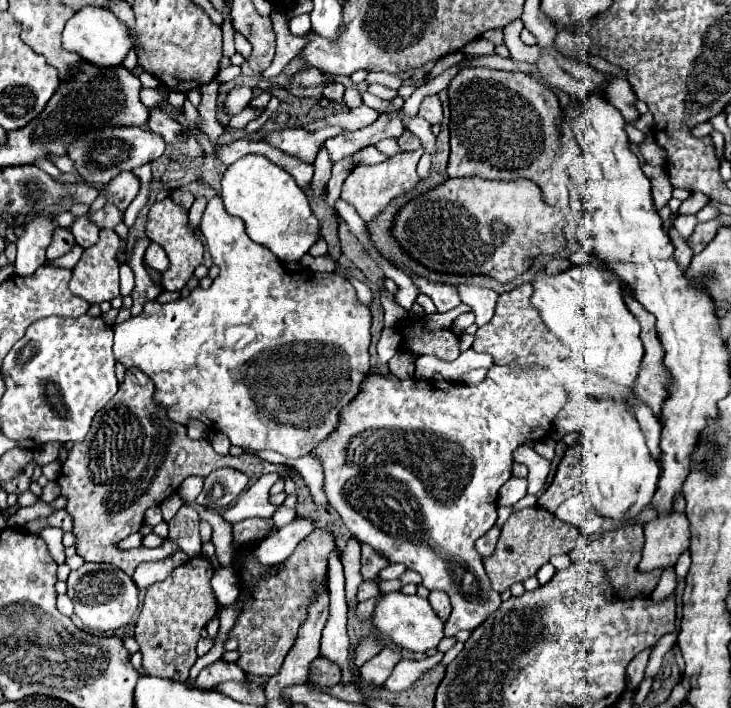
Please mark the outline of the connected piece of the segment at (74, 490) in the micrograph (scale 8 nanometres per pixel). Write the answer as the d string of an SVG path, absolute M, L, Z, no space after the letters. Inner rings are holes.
M128 370L124 384L120 384L116 396L104 406L106 410L100 410L98 416L92 422L92 428L88 432L90 438L82 440L80 444L74 444L68 460L62 464L62 472L58 478L58 484L62 486L62 496L68 498L66 512L74 520L74 536L76 536L76 552L86 560L86 562L108 562L114 564L118 570L126 572L132 576L136 566L140 562L162 560L179 550L179 546L166 539L162 546L157 548L139 547L132 550L120 551L114 544L134 532L140 530L144 512L154 506L164 502L170 494L176 492L176 488L188 478L188 476L208 476L216 468L234 468L246 474L248 478L260 478L262 474L276 472L280 478L292 478L292 470L284 466L270 464L266 460L260 460L258 456L250 454L240 454L240 456L220 456L212 450L210 442L206 440L190 440L186 436L186 428L182 424L172 424L168 416L164 416L164 408L156 408L152 404L152 380L144 376L140 370Z

